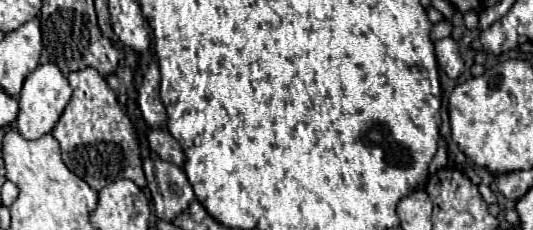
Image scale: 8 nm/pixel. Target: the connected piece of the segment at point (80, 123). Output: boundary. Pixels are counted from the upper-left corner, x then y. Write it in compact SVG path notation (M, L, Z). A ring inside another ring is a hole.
M85 68L79 72L71 72L69 82L73 88L71 102L67 104L59 122L51 130L51 134L61 144L65 166L73 174L83 178L93 190L101 190L109 182L115 182L119 178L129 178L140 188L145 188L147 180L145 172L142 171L141 146L139 154L135 154L137 150L135 126L131 118L125 114L125 110L119 106L117 96L113 94L107 80L95 68Z

